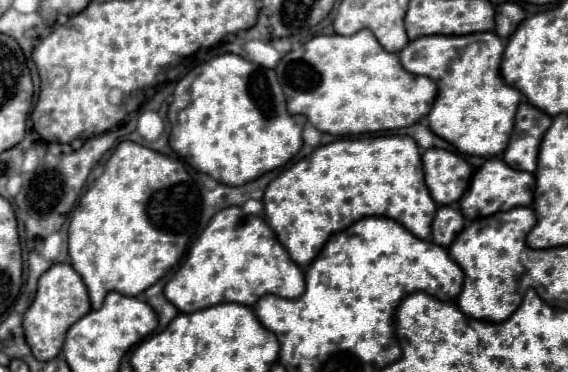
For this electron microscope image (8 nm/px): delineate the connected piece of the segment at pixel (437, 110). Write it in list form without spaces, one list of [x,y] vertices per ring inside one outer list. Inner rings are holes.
[[[493,31],[487,33],[471,33],[471,35],[427,35],[411,41],[405,49],[399,51],[401,65],[413,75],[425,75],[433,79],[439,87],[439,95],[429,111],[429,127],[435,135],[443,137],[451,145],[455,145],[465,155],[479,155],[479,157],[497,157],[505,151],[513,121],[517,113],[517,105],[521,103],[521,91],[507,85],[501,77],[501,57],[505,45],[501,37]]]

